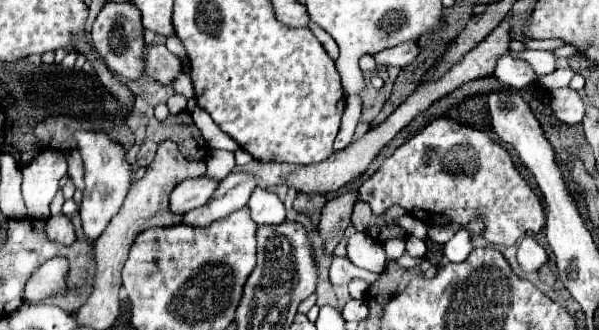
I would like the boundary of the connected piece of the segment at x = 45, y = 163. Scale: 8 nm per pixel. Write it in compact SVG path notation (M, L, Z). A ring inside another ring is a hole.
M44 150L22 168L22 194L30 218L46 220L50 216L50 200L58 192L58 182L66 176L66 158L60 150Z

